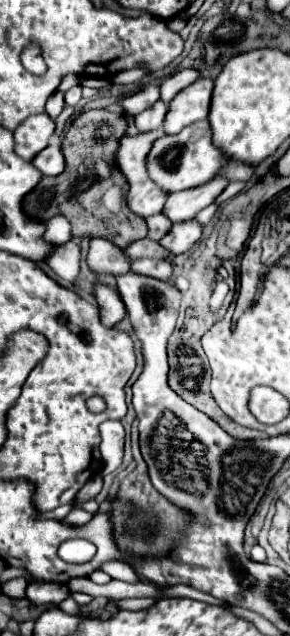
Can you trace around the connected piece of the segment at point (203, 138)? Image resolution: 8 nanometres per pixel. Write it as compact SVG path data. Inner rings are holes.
M198 121L198 123L188 125L180 133L166 135L154 143L148 155L148 173L154 179L154 183L160 185L164 191L176 193L182 189L208 183L220 171L222 159L224 159L222 151L212 143L210 121ZM178 181L186 181L186 183L178 183Z

